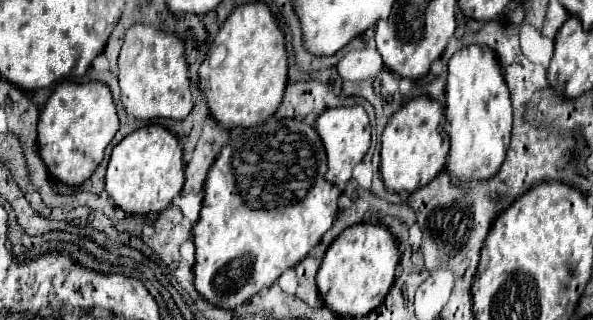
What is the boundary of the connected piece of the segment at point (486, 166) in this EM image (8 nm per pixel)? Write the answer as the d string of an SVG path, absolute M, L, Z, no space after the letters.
M472 45L470 49L460 49L450 57L446 83L446 119L446 133L450 137L450 157L446 169L454 181L488 179L498 173L510 145L512 103L502 67L490 47Z

